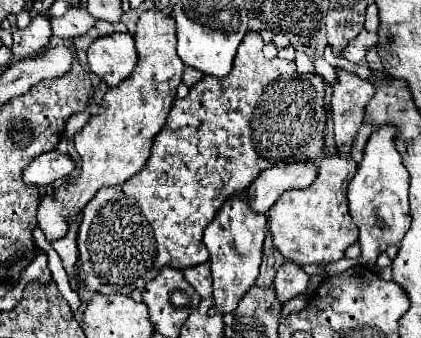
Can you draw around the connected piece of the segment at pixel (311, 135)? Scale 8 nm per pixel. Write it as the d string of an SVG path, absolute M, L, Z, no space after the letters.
M248 33L236 53L234 67L224 79L204 75L184 99L176 99L164 129L156 135L152 153L144 169L118 187L102 187L84 207L78 227L78 269L74 277L78 285L98 293L124 293L142 289L158 271L168 265L188 269L208 261L202 243L206 225L216 217L218 209L234 195L240 195L256 179L256 175L276 163L292 163L292 159L320 159L324 155L324 127L328 123L326 83L318 73L300 75L294 61L266 59L262 55L264 41L258 33Z

